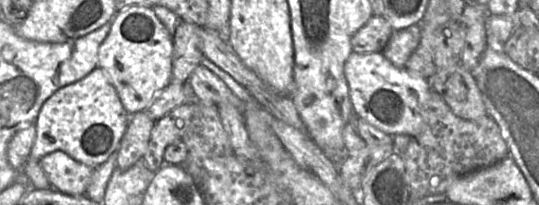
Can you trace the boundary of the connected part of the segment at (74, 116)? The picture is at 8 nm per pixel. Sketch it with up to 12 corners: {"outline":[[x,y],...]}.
{"outline":[[97,66],[58,89],[28,158],[60,150],[95,169],[130,115]]}

